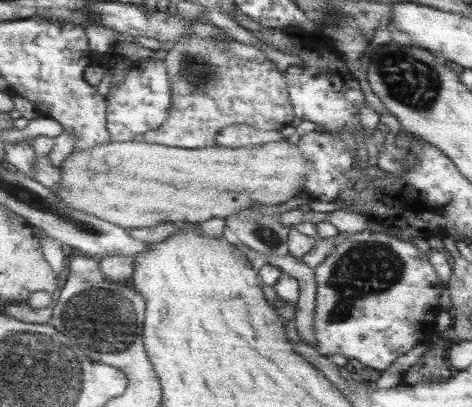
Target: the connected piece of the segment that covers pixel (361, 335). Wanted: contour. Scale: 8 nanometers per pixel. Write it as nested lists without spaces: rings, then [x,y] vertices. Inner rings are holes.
[[[362,230],[354,234],[345,235],[339,240],[337,245],[329,252],[323,262],[312,268],[314,280],[316,283],[316,296],[313,310],[312,330],[313,337],[316,341],[316,352],[322,356],[330,356],[333,353],[339,353],[345,358],[355,359],[361,365],[383,371],[396,357],[411,349],[418,342],[428,341],[430,337],[437,333],[435,331],[435,314],[439,313],[440,308],[437,306],[439,293],[445,288],[441,284],[439,277],[435,274],[431,265],[427,261],[428,257],[421,255],[421,252],[409,241],[401,241],[395,237],[389,237],[383,233],[372,233],[371,231]]]

